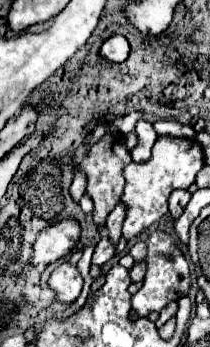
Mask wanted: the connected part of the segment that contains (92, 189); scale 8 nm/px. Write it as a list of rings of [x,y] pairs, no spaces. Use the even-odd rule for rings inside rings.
[[[105,135],[99,143],[93,143],[89,149],[87,149],[87,141],[77,149],[75,165],[77,165],[77,171],[87,173],[87,193],[95,203],[95,211],[93,211],[95,223],[105,223],[109,211],[113,211],[113,207],[119,203],[123,193],[123,183],[125,183],[121,173],[129,163],[131,163],[131,153],[125,149],[123,137]]]

